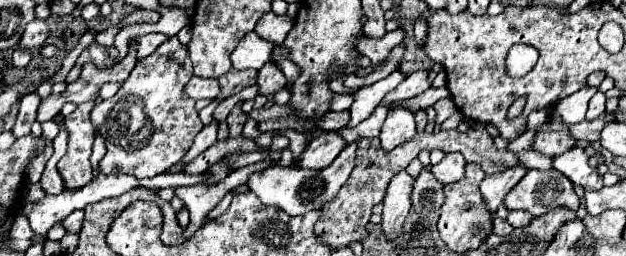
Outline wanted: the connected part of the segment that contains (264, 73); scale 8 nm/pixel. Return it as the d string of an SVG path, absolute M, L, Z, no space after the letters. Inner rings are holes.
M268 61L260 67L258 87L260 87L260 93L266 93L266 95L274 95L276 91L286 87L286 77L274 61Z

